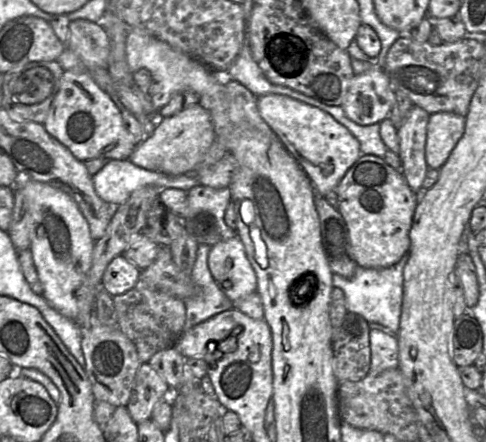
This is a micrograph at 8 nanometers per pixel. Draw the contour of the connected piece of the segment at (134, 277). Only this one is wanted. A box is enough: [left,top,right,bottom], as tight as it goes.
[101,255,141,296]

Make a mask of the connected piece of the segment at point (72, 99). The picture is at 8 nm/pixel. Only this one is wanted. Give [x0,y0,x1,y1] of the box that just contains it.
[44,70,137,161]

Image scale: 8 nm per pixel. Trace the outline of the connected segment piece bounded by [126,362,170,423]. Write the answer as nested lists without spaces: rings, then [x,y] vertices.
[[[148,362],[140,364],[132,389],[127,410],[135,423],[151,419],[156,403],[167,399],[170,387]]]

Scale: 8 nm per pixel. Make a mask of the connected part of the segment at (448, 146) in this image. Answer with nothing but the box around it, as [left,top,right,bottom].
[425,112,466,169]

